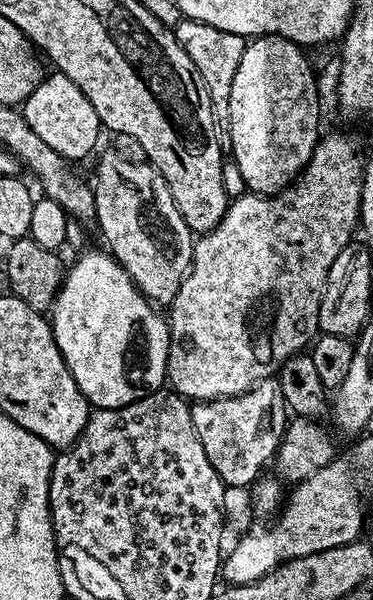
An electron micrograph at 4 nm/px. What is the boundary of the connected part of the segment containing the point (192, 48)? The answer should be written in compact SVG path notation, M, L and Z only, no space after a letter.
M181 18L174 28L176 40L186 49L186 57L194 61L194 69L200 75L202 86L208 90L210 105L214 113L214 133L218 133L218 145L221 151L228 153L232 149L230 137L230 85L234 85L234 73L238 73L238 61L246 46L245 36L238 33L226 33L214 29L214 25L199 23L193 19Z

